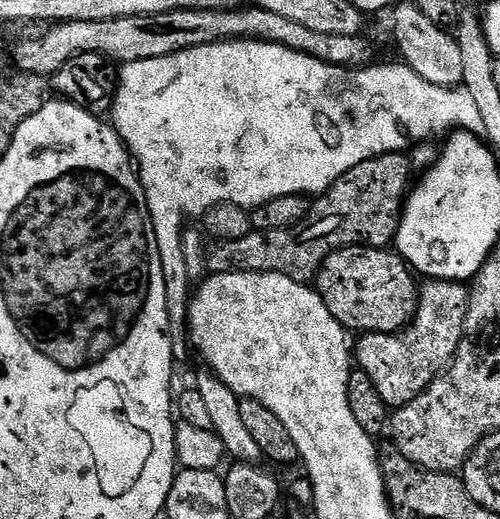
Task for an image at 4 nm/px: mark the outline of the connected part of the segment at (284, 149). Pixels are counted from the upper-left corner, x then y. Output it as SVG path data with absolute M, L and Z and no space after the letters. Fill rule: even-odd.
M226 40L223 44L212 46L196 46L192 50L184 50L180 54L172 54L164 58L152 58L144 62L132 62L121 65L118 73L118 93L114 95L112 105L112 127L129 150L137 167L138 176L142 180L142 189L148 202L150 217L156 230L156 246L160 250L160 266L164 266L164 302L168 302L168 322L170 323L170 341L175 361L182 362L192 352L190 338L190 297L192 281L188 274L188 266L184 262L184 246L182 234L187 227L186 216L205 217L206 211L217 204L235 204L247 210L259 208L264 202L272 202L272 198L284 198L288 194L317 197L326 192L348 170L360 166L360 162L368 162L377 156L389 152L405 153L413 144L422 144L433 136L445 137L459 130L484 133L484 121L465 86L444 88L432 86L432 82L424 82L416 70L409 68L405 62L398 64L375 63L369 68L351 70L320 62L316 58L308 58L308 54L296 54L296 50L288 50L284 46L265 44L259 40Z

